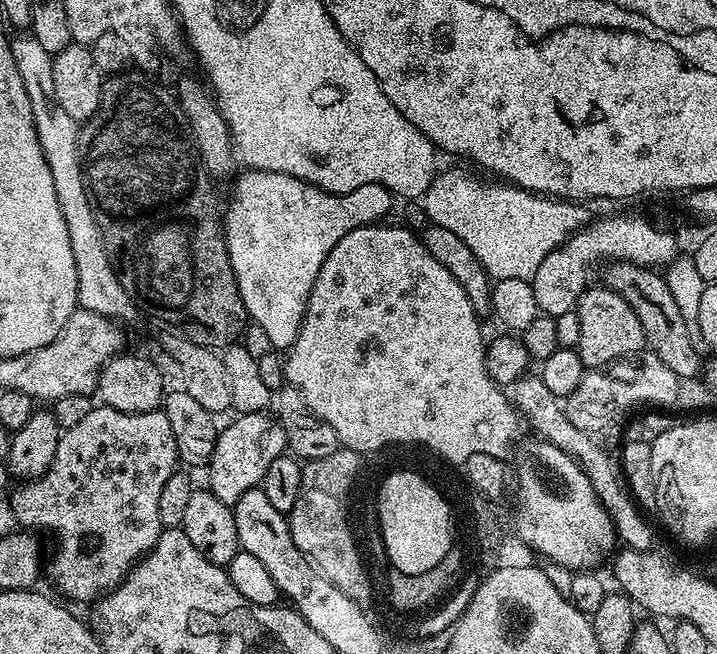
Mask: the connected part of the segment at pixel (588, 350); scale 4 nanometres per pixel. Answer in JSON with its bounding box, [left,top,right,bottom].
[574,286,645,370]

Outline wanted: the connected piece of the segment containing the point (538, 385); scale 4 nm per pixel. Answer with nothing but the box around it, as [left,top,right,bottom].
[512,374,653,550]

